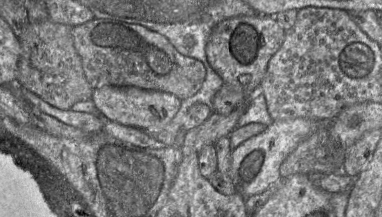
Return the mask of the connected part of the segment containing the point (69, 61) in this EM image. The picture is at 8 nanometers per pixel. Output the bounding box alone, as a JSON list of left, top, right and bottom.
[19,19,94,110]

